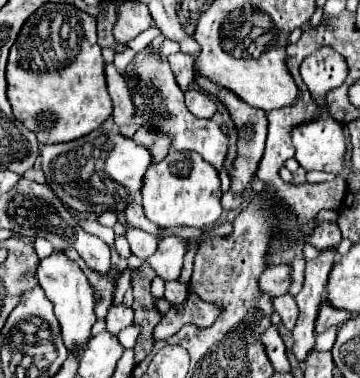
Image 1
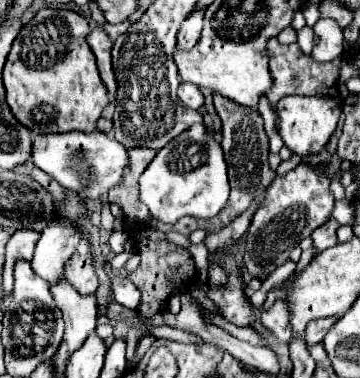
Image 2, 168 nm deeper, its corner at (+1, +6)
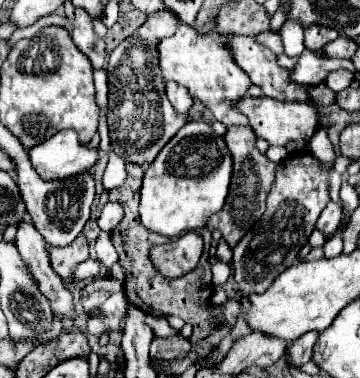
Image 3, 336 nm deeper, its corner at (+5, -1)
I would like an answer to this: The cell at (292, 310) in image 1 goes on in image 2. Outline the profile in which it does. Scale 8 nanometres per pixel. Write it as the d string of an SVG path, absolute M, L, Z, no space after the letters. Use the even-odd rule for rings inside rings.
M276 300L262 314L262 324L270 328L282 342L288 342L292 338L292 324L288 324L288 304L284 304L284 300Z

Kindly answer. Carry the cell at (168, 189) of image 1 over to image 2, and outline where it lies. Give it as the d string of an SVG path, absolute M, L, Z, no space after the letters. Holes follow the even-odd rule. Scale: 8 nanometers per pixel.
M202 124L192 126L158 150L156 158L140 176L140 200L148 206L150 216L170 224L182 216L214 218L224 208L228 194L230 186L222 148L214 138L206 138Z

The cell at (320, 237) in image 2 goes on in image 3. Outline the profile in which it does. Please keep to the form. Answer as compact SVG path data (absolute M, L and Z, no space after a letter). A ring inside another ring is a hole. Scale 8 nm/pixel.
M330 201L330 203L326 205L326 209L322 211L322 215L318 217L316 229L324 231L324 235L330 237L330 235L334 235L334 231L338 229L340 219L342 219L342 205L338 205L336 201Z

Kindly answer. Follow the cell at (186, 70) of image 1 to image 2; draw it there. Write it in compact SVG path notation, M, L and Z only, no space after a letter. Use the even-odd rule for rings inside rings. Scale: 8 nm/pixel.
M194 12L192 16L188 16L188 20L184 20L180 32L178 32L178 50L188 50L192 46L196 46L200 32L202 32L202 12Z

